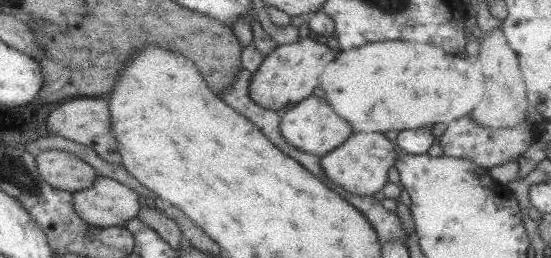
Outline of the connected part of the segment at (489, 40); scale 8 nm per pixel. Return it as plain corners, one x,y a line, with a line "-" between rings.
496,27
483,34
483,39
479,41
478,60
482,76
485,78
485,95
479,103
468,113
470,118
481,127
497,130
505,127
515,127
526,121
527,113
526,85
523,76
519,71
518,61
514,51
505,42
505,36

